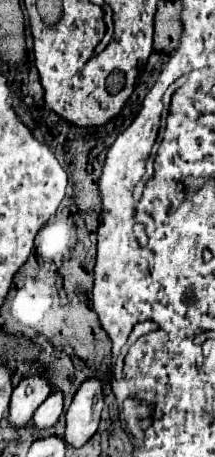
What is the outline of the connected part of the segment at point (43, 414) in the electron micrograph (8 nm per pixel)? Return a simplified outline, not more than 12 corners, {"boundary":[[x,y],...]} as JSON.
{"boundary":[[55,389],[33,415],[37,431],[57,423],[63,393]]}

